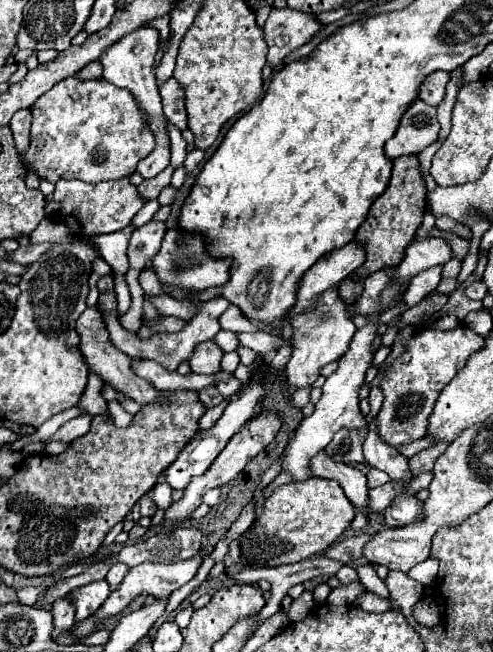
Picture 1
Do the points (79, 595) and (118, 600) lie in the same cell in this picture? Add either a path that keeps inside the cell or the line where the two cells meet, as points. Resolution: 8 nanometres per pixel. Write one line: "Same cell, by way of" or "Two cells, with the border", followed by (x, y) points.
Two cells, with the border (76, 622), (83, 622), (97, 614), (103, 603), (110, 597), (111, 592)

